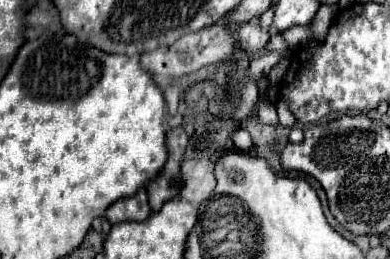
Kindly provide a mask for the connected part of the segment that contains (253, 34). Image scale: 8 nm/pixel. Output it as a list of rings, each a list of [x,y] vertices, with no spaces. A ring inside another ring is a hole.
[[[250,20],[250,22],[242,24],[240,42],[248,52],[256,54],[258,50],[262,50],[268,44],[268,40],[270,40],[270,36],[268,36],[268,32],[262,32],[258,20]]]

